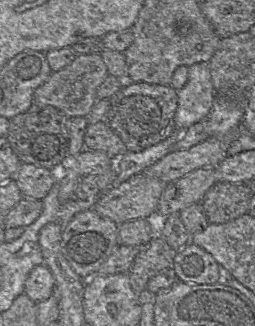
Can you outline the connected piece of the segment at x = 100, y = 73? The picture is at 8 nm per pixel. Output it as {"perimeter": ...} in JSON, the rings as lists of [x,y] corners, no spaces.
{"perimeter":[[[100,53],[79,54],[69,65],[52,71],[48,80],[35,90],[33,103],[53,106],[68,117],[86,117],[98,100],[97,90],[107,75]]]}

